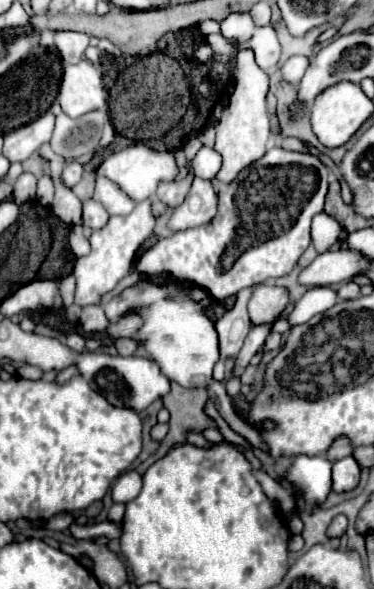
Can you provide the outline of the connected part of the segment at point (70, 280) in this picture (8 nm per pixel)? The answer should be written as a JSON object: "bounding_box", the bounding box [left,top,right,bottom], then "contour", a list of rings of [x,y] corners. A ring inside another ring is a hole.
{"bounding_box":[59,274,76,307],"contour":[[[70,274],[63,278],[59,283],[59,293],[63,297],[63,306],[68,307],[73,304],[73,293],[75,293],[76,280],[73,274]]]}

